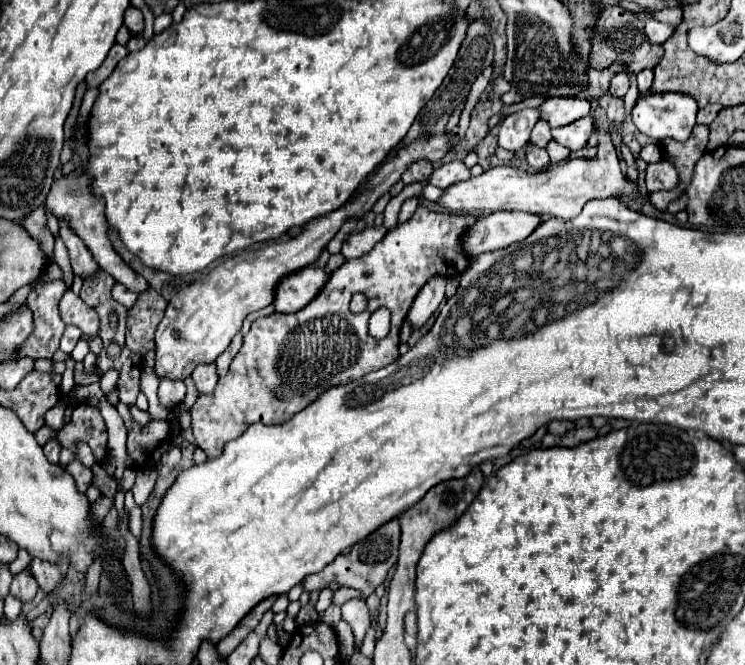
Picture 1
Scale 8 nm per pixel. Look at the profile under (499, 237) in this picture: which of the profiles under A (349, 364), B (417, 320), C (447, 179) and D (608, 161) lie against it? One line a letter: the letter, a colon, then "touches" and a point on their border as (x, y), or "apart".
A: touches (462, 239)
B: apart
C: apart
D: touches (510, 211)

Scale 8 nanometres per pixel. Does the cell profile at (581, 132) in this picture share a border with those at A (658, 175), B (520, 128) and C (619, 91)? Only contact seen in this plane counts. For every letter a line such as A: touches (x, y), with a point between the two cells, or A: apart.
A: apart
B: apart
C: apart

